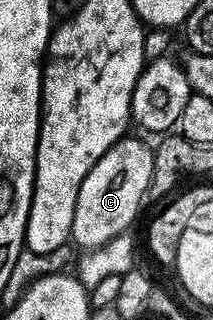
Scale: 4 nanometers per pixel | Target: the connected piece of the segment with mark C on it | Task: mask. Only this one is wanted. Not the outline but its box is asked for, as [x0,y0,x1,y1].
[72,136,153,251]

